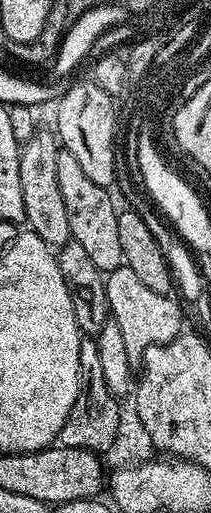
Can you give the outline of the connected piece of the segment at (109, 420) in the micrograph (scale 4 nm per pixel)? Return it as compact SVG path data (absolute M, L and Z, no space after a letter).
M93 338L82 339L79 350L79 374L81 375L81 393L75 398L75 406L71 406L71 414L67 414L67 422L59 437L63 447L78 447L96 454L110 451L115 442L115 434L119 427L119 400L107 390L107 382L103 378L103 369L99 363L97 341Z

